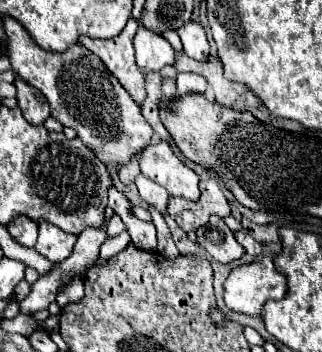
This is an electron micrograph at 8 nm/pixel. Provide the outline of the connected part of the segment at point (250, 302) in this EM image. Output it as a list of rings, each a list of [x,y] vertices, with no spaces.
[[[266,255],[260,257],[258,261],[250,263],[250,265],[242,265],[232,269],[232,273],[228,275],[226,283],[224,283],[224,299],[226,299],[226,307],[238,311],[238,313],[246,313],[246,315],[260,315],[264,303],[268,299],[282,299],[286,295],[286,277],[276,269],[274,265],[274,257]]]

